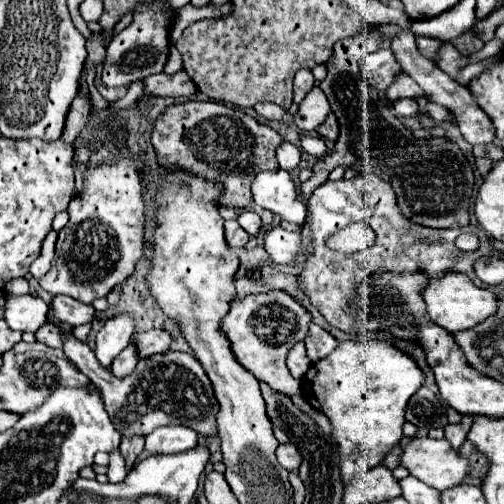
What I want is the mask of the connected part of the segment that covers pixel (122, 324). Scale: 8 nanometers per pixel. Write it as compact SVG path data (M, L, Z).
M118 316L108 320L96 334L94 356L100 360L102 368L110 368L112 360L132 342L134 320L130 316Z

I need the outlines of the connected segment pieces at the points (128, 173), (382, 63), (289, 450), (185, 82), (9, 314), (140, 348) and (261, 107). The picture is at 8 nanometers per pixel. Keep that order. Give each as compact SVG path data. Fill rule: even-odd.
M126 158L112 166L90 168L84 174L84 190L68 206L68 216L70 216L68 224L58 232L56 256L54 256L52 268L44 278L40 278L40 286L54 296L66 294L84 304L92 304L96 298L104 298L104 296L108 296L108 292L112 288L120 286L134 272L136 262L142 258L144 202L142 202L142 194L140 194L138 164L134 160Z
M380 48L364 58L360 72L370 86L374 86L378 92L384 92L396 80L402 68L396 62L390 48Z
M288 442L288 444L280 444L276 448L276 458L278 462L288 470L288 472L296 472L300 468L300 462L302 462L302 456L300 452Z
M180 70L172 76L168 74L154 74L154 76L148 76L144 78L144 84L146 84L146 94L154 94L154 96L172 96L172 98L180 98L180 96L194 96L198 94L198 88L196 84L192 84L190 76Z
M6 294L6 312L4 320L12 330L20 332L36 332L44 326L44 316L48 306L44 300L34 296L12 296Z
M148 330L134 336L138 358L148 358L158 352L166 352L170 346L170 334L164 330Z
M260 102L254 106L254 110L264 120L280 120L284 116L284 110L276 104L270 104L270 102Z

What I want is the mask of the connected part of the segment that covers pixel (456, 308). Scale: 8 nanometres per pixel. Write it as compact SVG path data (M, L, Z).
M446 272L440 280L432 280L422 296L426 300L430 318L438 326L446 328L452 334L462 332L464 328L472 328L472 324L480 324L480 320L494 316L496 304L498 304L496 294L492 294L490 290L474 286L472 280L466 274L460 274L460 272Z

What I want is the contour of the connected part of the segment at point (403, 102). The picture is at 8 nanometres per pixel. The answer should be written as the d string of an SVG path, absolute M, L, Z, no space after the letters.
M400 98L396 100L396 114L398 116L416 116L418 114L418 104L412 98Z

